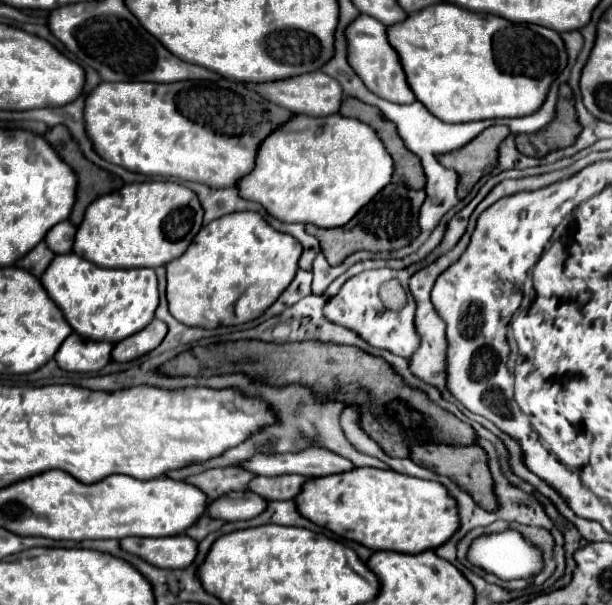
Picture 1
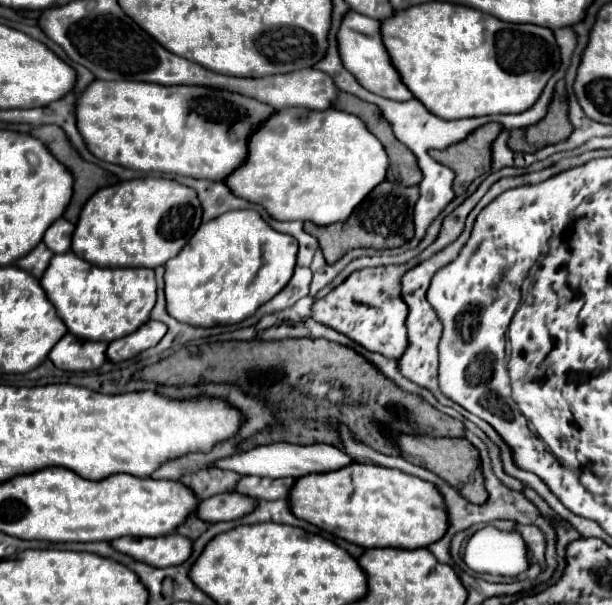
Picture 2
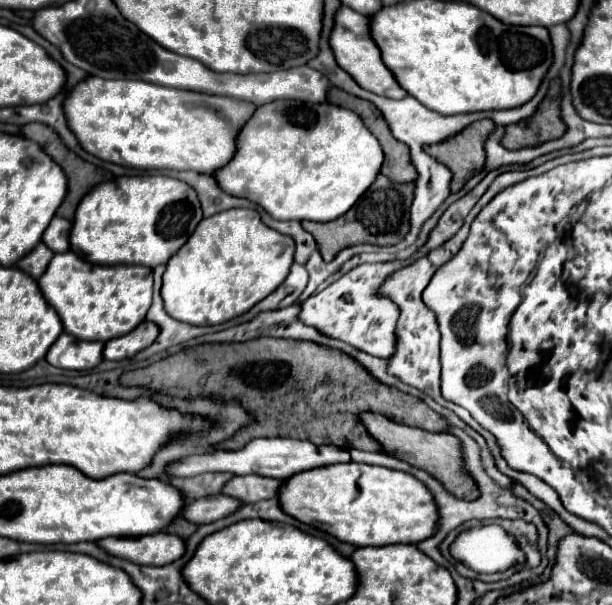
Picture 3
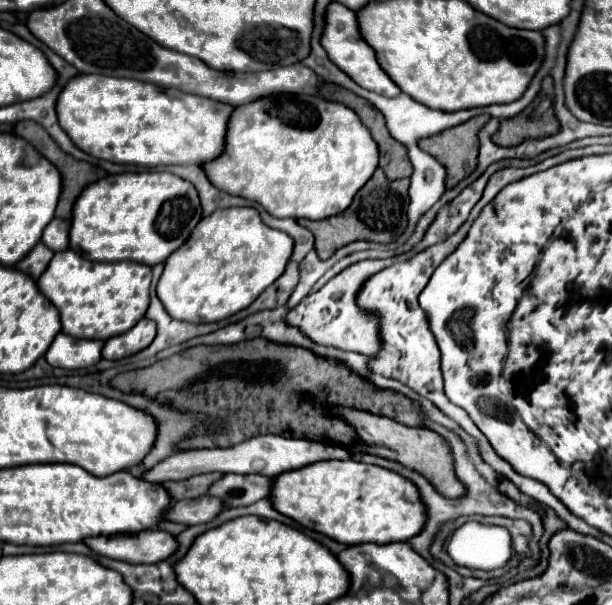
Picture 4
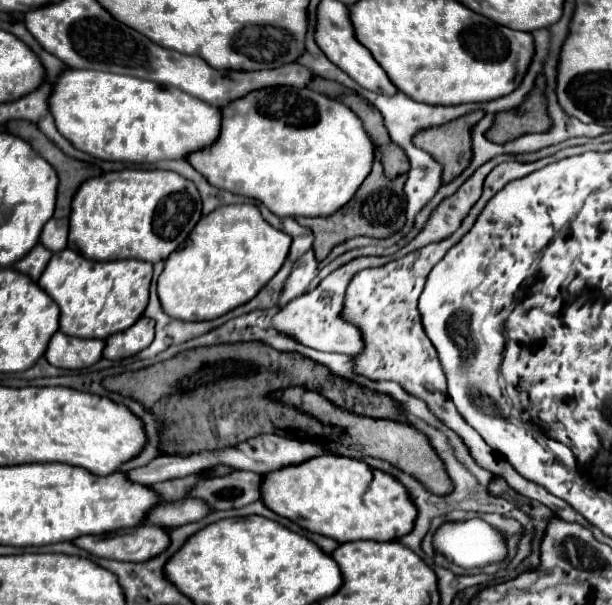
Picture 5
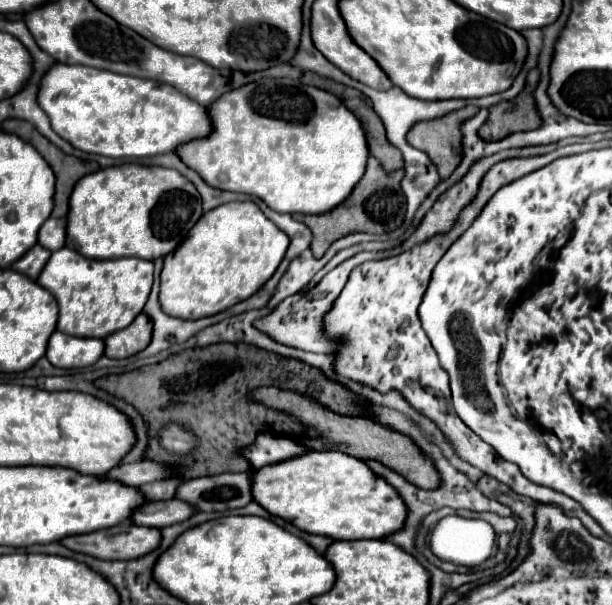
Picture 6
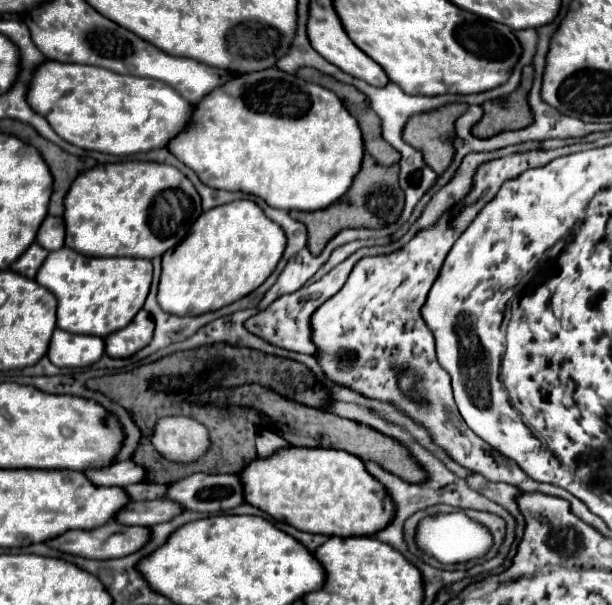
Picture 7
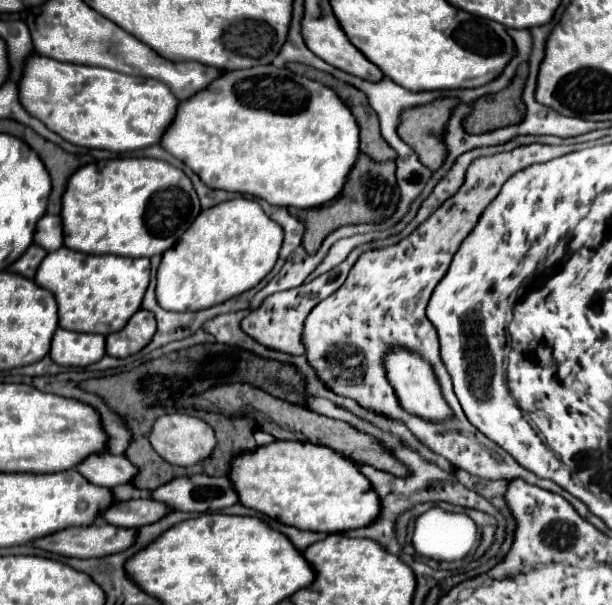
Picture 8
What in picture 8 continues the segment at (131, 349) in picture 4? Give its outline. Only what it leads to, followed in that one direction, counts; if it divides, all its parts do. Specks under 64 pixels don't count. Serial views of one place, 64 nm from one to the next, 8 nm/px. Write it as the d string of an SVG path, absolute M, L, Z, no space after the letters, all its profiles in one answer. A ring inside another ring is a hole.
M138 310L120 332L106 336L108 338L106 352L108 356L114 356L114 358L132 356L152 340L154 332L156 332L156 320L152 312Z

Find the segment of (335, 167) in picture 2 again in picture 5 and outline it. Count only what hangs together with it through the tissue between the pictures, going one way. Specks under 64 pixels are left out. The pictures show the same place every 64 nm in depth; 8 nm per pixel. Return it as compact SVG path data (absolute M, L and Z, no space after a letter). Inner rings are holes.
M264 88L264 90L256 90L256 92L250 92L248 96L228 104L222 108L222 132L216 140L216 144L212 148L206 148L202 152L196 152L188 158L188 162L212 184L212 186L218 186L218 188L224 188L232 194L240 194L240 196L246 196L246 198L254 198L258 202L262 202L272 214L276 216L292 216L292 218L298 218L298 216L308 216L308 218L320 218L320 216L330 216L334 212L338 212L342 206L346 206L352 196L356 194L356 190L360 188L360 184L368 178L370 170L372 170L372 164L374 164L374 148L372 148L372 140L368 140L368 134L364 132L364 126L362 126L362 120L346 106L342 104L340 100L334 100L334 98L328 98L324 94L318 94L318 92L312 92L312 90L302 90L302 92L296 92L292 88Z

